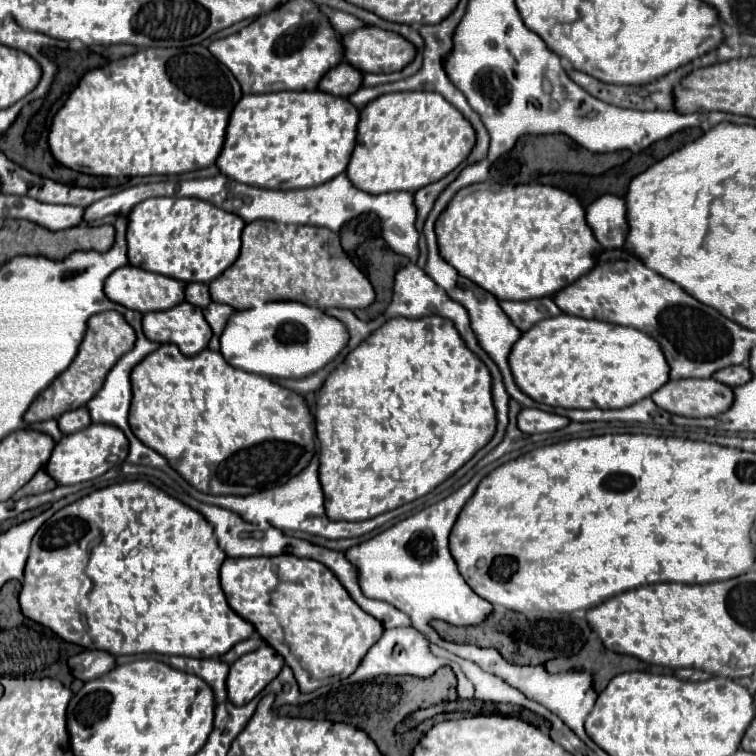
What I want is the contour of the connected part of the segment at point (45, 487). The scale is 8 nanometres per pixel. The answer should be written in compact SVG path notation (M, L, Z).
M38 471L12 499L18 501L22 497L28 497L28 495L38 495L38 493L46 493L46 491L52 491L56 487L56 481L46 473L46 471Z

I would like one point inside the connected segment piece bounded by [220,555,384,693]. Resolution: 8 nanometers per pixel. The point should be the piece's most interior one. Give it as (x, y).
(300, 609)

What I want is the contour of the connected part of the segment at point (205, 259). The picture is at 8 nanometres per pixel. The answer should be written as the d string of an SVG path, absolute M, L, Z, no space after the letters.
M156 197L142 201L128 215L126 245L134 267L160 273L184 283L210 283L228 269L240 253L244 221L216 205L200 199Z

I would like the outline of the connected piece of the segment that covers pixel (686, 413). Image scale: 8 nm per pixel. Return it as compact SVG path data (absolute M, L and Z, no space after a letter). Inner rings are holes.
M678 379L664 383L652 401L682 417L716 417L730 409L734 393L728 385L714 379Z

